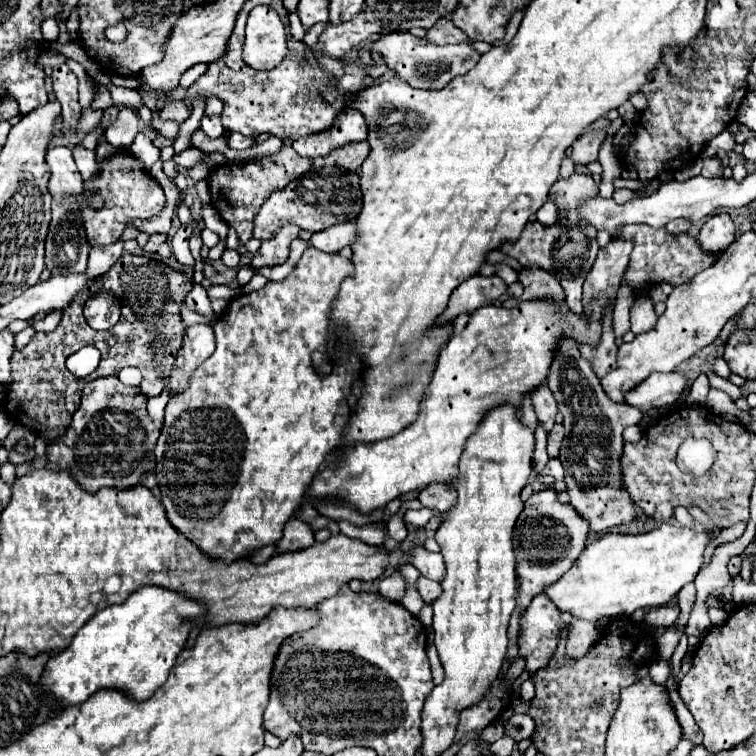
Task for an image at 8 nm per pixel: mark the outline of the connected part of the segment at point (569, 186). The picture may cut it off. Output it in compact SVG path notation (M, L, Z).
M582 174L560 178L550 188L550 198L558 204L558 208L564 208L564 210L574 210L578 204L576 200L584 196L594 196L594 194L598 194L598 186L594 184L592 178L584 178Z

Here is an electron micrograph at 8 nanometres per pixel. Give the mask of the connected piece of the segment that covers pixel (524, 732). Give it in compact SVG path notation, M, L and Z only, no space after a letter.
M514 714L506 724L506 732L512 734L516 740L530 738L534 734L534 728L536 728L536 724L530 718L530 714Z

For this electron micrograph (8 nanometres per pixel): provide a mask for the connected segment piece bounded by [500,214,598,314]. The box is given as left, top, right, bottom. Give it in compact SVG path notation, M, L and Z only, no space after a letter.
M566 214L566 216L560 216L558 222L552 226L552 228L542 228L542 226L536 226L536 224L530 224L532 228L528 230L540 230L540 234L536 232L530 232L526 234L526 228L520 236L520 240L516 242L516 248L512 248L512 242L504 242L500 246L500 250L510 256L510 258L516 258L522 266L538 266L546 272L550 272L564 288L566 292L566 304L568 308L574 312L574 314L582 314L582 284L586 280L586 274L590 272L592 264L594 264L594 258L596 258L596 252L598 252L598 244L596 244L596 232L594 228L578 228L578 218L574 214Z

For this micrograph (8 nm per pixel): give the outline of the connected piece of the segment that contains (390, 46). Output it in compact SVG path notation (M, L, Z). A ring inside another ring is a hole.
M392 32L382 36L370 46L372 52L378 52L386 58L386 64L390 70L394 70L398 76L402 76L408 84L414 88L444 88L454 76L466 74L470 68L474 68L480 60L480 52L472 48L472 42L460 42L460 44L444 44L434 46L424 38L418 38L410 32Z

